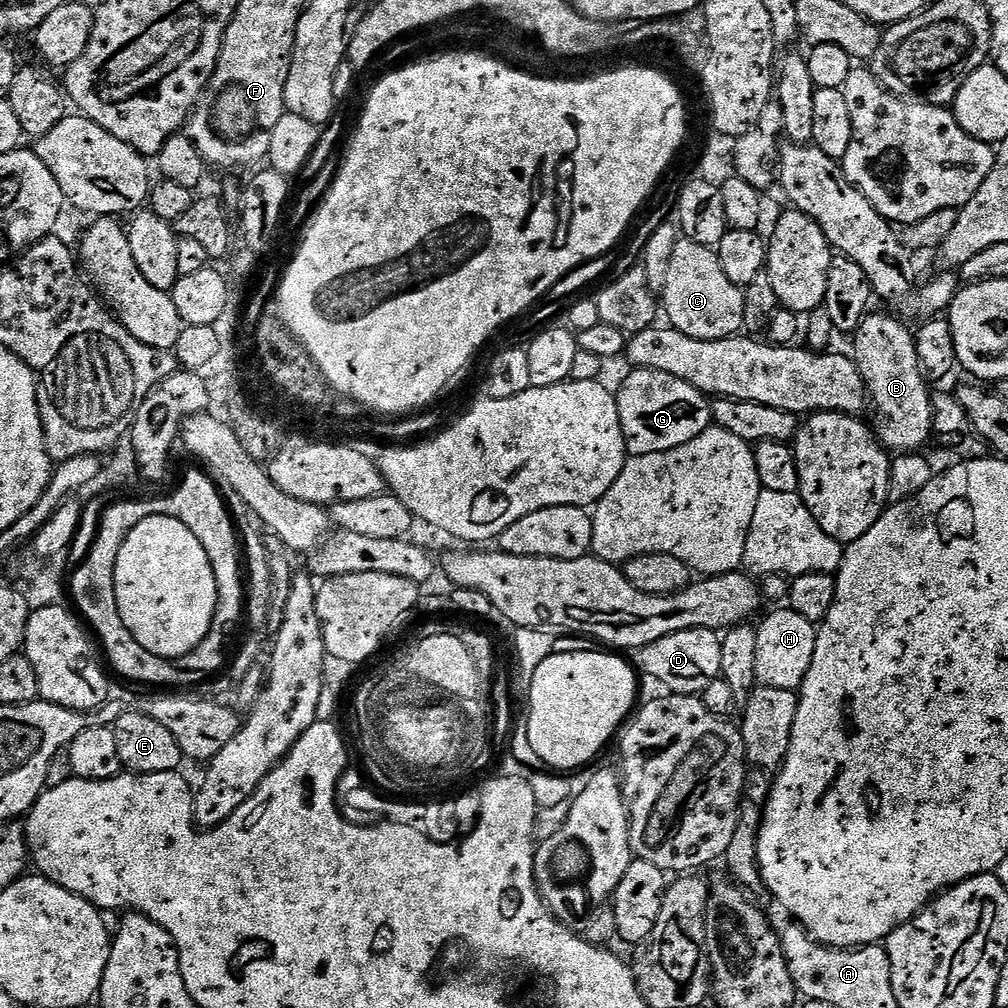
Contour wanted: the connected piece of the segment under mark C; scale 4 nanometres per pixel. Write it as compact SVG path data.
M677 239L674 255L670 258L670 270L666 273L666 286L662 293L662 312L668 315L667 323L690 338L703 340L721 340L735 336L744 327L744 293L722 271L722 262L718 262L715 251L693 240Z

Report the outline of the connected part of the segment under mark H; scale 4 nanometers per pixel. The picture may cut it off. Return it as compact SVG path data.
M781 606L777 612L770 613L756 628L757 681L763 686L774 686L778 690L796 692L810 670L810 662L814 662L817 631L817 625L806 622L806 618L802 618L802 614L798 614L793 608Z

